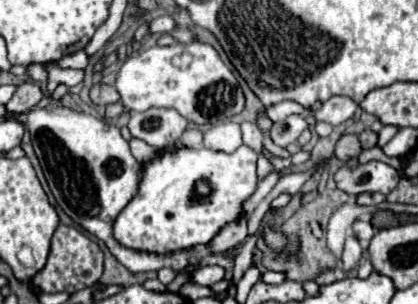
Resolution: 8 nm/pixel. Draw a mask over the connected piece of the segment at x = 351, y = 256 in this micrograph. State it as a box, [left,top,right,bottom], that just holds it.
[342,236,364,272]

